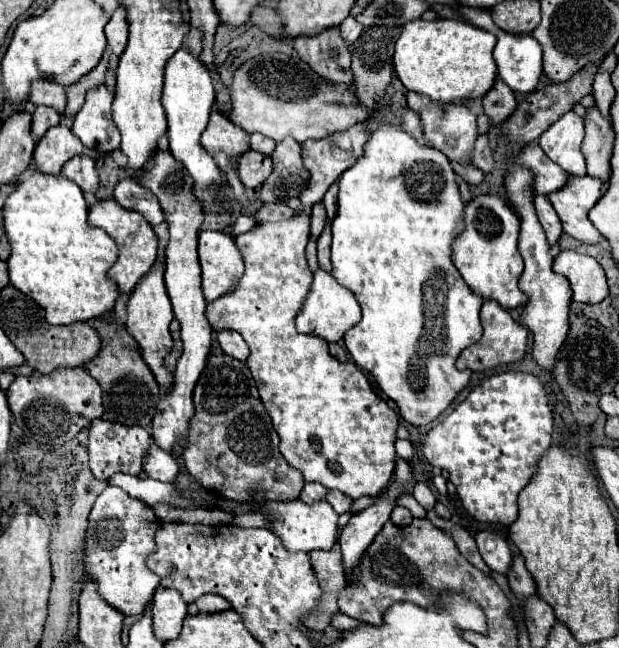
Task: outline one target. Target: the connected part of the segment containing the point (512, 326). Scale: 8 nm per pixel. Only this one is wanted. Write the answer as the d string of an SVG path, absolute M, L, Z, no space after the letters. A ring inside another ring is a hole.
M486 300L484 306L482 306L482 312L480 312L480 318L482 318L482 324L484 324L484 334L480 338L480 342L472 344L470 348L466 348L456 366L462 370L462 368L470 368L472 372L484 372L484 370L490 370L498 364L510 364L510 362L518 362L524 358L526 354L526 344L528 344L528 330L520 324L516 324L512 320L512 316L494 300Z

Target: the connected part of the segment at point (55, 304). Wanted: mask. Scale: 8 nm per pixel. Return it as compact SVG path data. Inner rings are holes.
M32 172L6 198L2 214L12 244L10 282L44 308L48 324L88 322L112 314L120 290L106 274L118 258L118 246L102 228L88 226L88 206L78 184L64 176Z

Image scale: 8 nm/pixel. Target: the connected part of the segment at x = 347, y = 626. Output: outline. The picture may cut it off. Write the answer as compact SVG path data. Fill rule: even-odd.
M336 612L336 614L332 616L332 626L338 628L338 630L352 630L352 628L362 626L362 624L364 624L364 622L358 622L358 620L342 614L342 612Z

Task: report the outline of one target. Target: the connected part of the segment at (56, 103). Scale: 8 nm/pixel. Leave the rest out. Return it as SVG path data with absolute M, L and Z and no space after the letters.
M34 80L32 88L30 88L30 94L28 94L28 100L32 104L44 104L44 106L52 106L56 108L58 112L64 110L66 106L66 98L64 98L64 88L50 82L50 80Z

